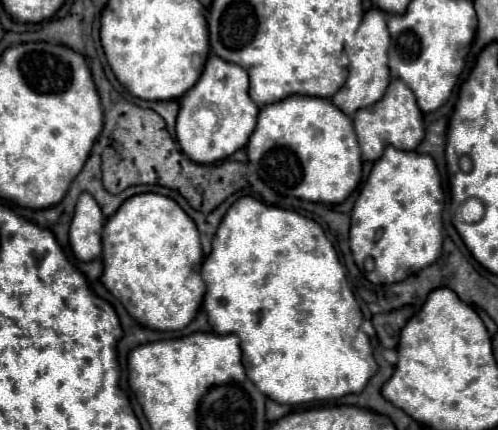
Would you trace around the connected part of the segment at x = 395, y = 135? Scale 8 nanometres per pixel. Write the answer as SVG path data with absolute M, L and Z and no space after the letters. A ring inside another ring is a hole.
M392 80L384 98L370 108L362 108L354 114L354 130L362 150L362 158L376 162L386 146L398 146L400 150L416 150L424 138L424 122L412 90L402 80Z

